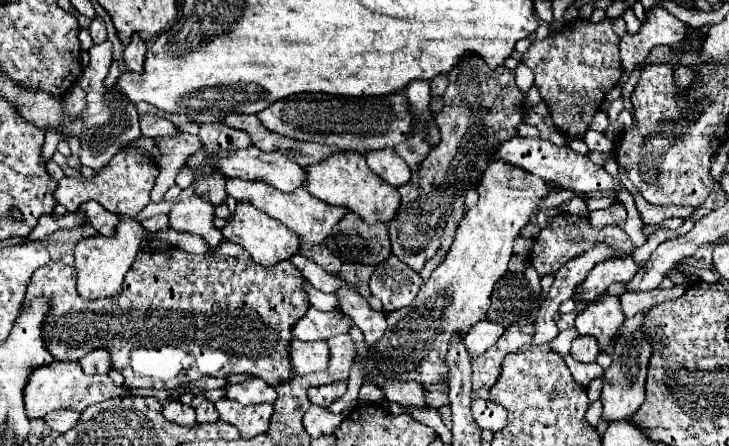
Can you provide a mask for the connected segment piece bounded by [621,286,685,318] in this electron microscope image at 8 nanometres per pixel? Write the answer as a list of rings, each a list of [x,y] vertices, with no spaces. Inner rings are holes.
[[[673,286],[669,290],[665,288],[655,288],[655,290],[647,290],[647,292],[625,292],[621,296],[621,310],[625,314],[625,318],[633,318],[637,312],[643,312],[655,304],[667,302],[667,300],[675,300],[685,292],[683,286]]]

